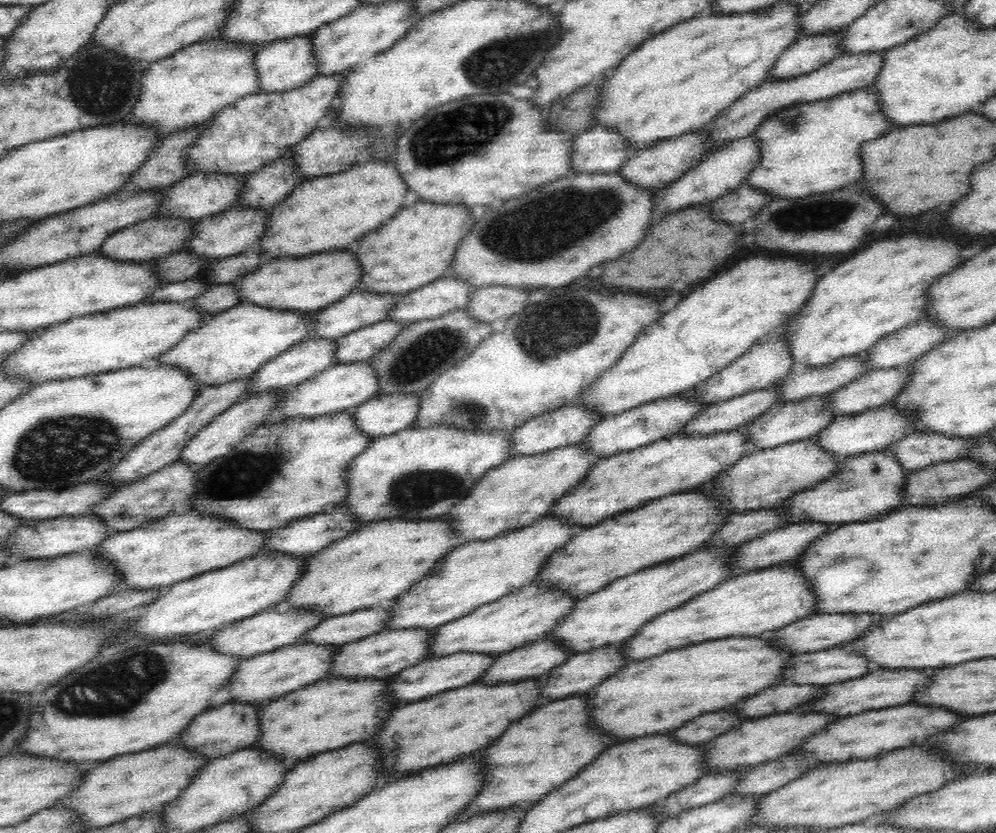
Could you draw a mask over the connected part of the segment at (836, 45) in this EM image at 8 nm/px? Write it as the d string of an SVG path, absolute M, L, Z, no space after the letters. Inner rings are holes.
M840 32L802 36L796 44L788 46L780 54L768 78L786 80L814 72L843 55L840 44L842 44Z

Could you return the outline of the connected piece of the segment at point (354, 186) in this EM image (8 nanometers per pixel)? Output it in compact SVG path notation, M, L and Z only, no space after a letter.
M370 159L333 175L322 175L296 186L292 194L269 210L268 226L256 250L271 260L352 248L360 238L388 222L408 196L408 185L394 162Z

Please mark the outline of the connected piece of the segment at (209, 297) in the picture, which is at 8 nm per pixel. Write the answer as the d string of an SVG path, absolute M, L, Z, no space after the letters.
M226 283L221 285L214 284L202 296L188 300L188 303L192 303L198 311L204 311L204 314L211 316L239 305L240 299L238 299L236 285L234 283Z

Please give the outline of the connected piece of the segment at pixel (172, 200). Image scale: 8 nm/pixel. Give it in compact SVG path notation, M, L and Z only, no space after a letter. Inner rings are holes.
M220 171L191 174L166 189L164 202L155 217L182 217L182 219L198 221L204 217L224 212L226 209L232 208L236 204L236 200L240 200L240 192L244 188L247 176Z

